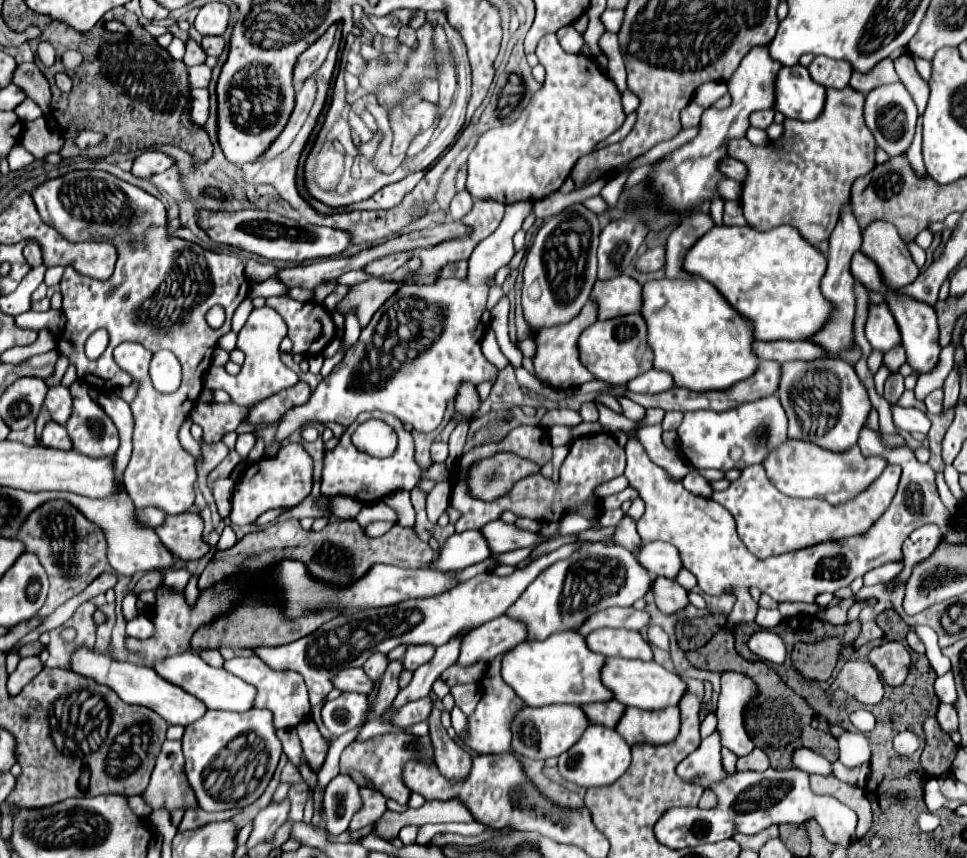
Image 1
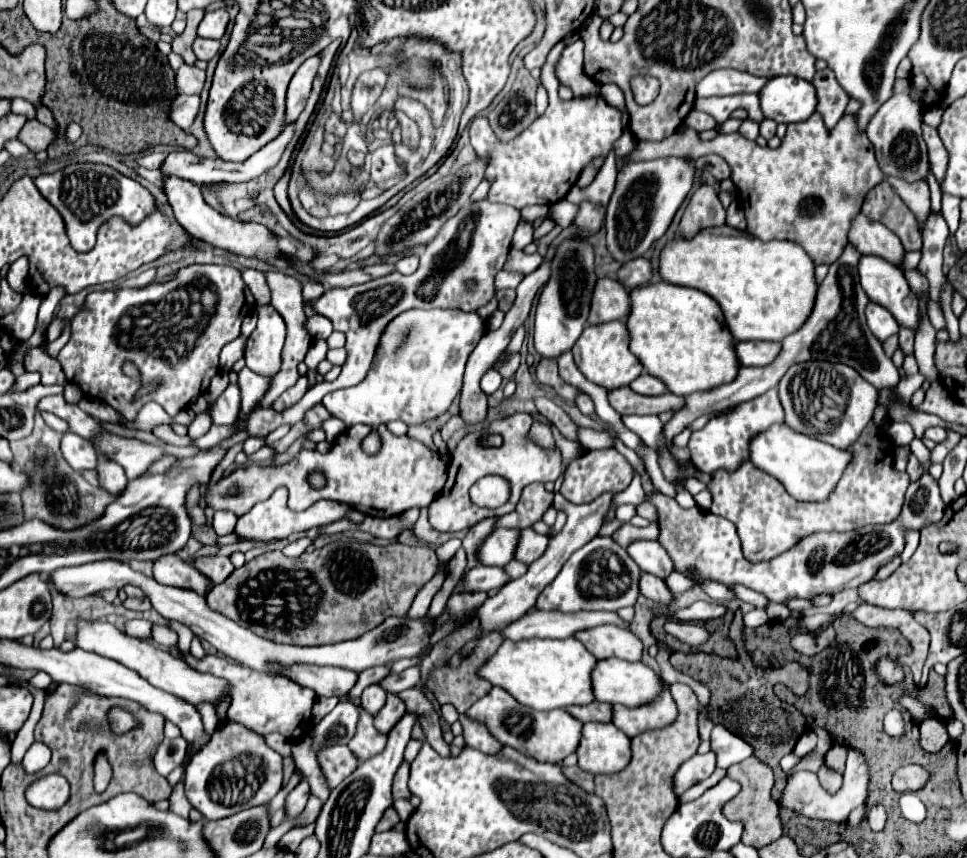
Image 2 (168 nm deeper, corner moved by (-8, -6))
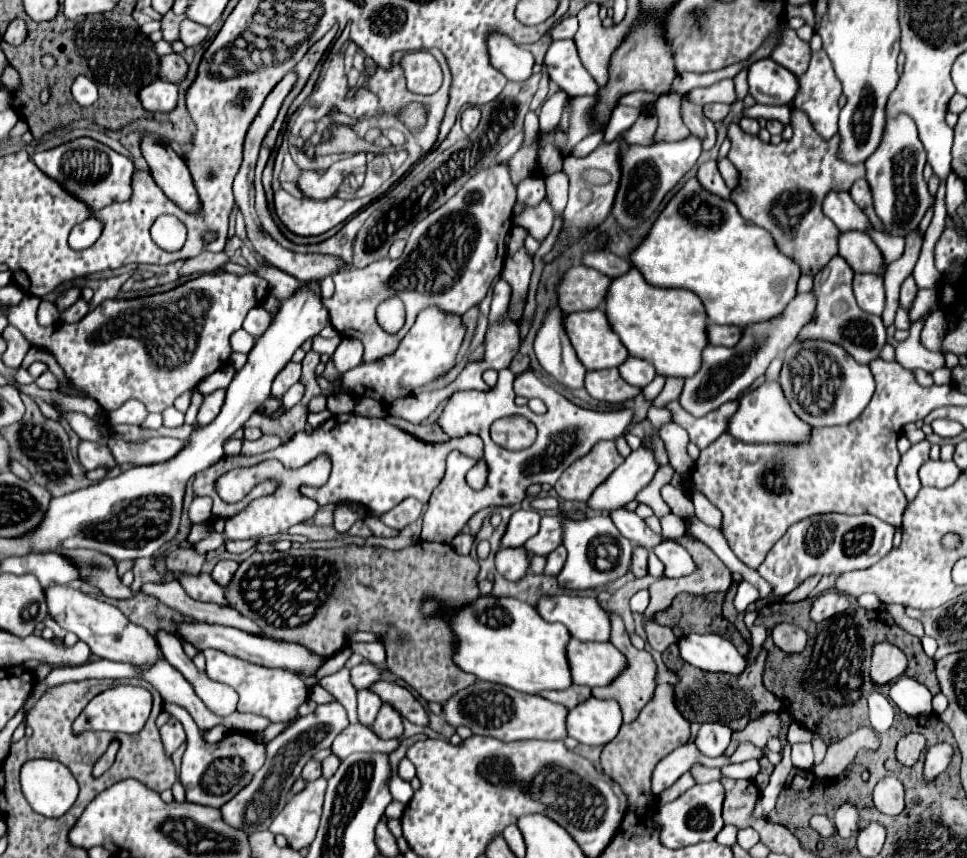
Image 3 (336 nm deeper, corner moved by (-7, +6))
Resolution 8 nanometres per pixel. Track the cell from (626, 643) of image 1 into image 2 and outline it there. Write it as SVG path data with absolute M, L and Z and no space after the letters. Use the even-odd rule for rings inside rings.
M596 626L576 634L576 638L594 654L598 660L622 658L628 662L642 660L642 640L630 630L618 626Z

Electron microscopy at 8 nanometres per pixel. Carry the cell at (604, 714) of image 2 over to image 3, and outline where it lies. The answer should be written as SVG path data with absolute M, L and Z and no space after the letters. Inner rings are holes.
M571 684L571 688L565 690L551 690L551 692L543 692L543 698L563 704L565 708L575 708L575 704L587 700L591 696L591 690L587 686L579 686L579 684Z

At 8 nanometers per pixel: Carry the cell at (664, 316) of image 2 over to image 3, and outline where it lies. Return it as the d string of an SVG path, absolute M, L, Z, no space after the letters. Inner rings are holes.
M631 268L611 280L605 296L605 316L629 356L651 362L657 374L689 378L699 370L701 352L707 346L707 316L693 292L651 286L637 268Z

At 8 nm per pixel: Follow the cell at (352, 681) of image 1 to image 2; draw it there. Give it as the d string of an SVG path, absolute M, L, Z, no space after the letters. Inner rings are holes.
M292 666L288 668L286 678L312 688L318 696L338 696L338 698L344 698L358 682L356 672L332 666Z

